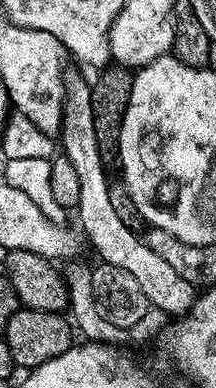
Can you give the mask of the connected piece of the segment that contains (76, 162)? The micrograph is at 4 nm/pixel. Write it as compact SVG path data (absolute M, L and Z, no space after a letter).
M69 78L66 83L64 97L63 128L58 136L59 142L64 142L62 154L70 159L74 170L78 173L79 196L74 208L75 214L80 214L79 230L84 230L83 238L89 239L100 259L116 267L117 272L134 277L148 298L151 306L157 311L165 311L171 317L183 317L191 311L198 298L197 288L186 277L181 277L165 259L158 257L154 249L145 243L137 232L122 225L122 217L114 209L110 201L108 188L110 176L107 175L106 164L98 149L98 137L94 133L94 117L92 116L92 89L80 79Z

